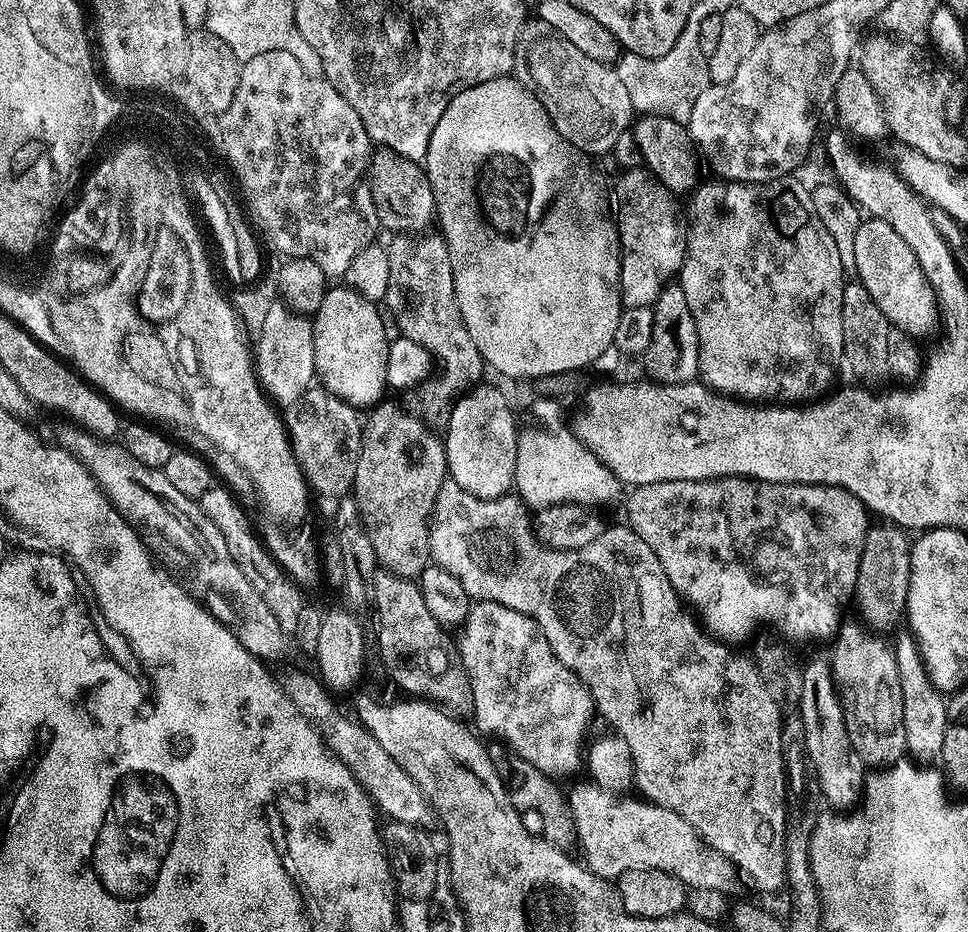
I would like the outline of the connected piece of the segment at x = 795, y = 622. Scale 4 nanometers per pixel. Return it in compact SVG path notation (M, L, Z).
M723 476L720 480L671 480L670 482L654 482L653 484L642 484L631 489L632 492L628 496L628 520L626 520L627 527L634 530L634 534L638 534L638 538L642 538L642 542L646 542L646 546L650 546L650 550L654 550L654 554L658 558L658 562L662 566L662 570L666 570L666 578L670 578L670 586L676 593L679 594L681 601L685 605L697 608L695 611L698 613L699 619L703 621L705 625L721 641L733 642L732 640L744 640L752 631L755 630L759 624L768 623L770 627L777 628L779 635L783 637L785 641L793 642L792 640L828 640L831 641L839 632L842 623L842 617L840 617L840 607L844 604L844 598L849 597L850 591L856 587L856 579L858 578L858 562L860 561L860 555L862 554L862 546L864 545L864 538L868 533L870 527L870 513L867 508L864 507L864 503L858 498L854 498L854 494L850 494L845 488L830 488L826 484L767 484L761 480L749 480L743 476Z

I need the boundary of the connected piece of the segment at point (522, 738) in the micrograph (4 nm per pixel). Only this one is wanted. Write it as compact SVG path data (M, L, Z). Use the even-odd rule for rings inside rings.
M481 600L469 607L460 630L458 651L470 678L475 727L481 733L493 732L508 743L511 755L521 756L543 772L582 768L584 731L594 716L592 696L588 687L558 662L539 626L518 610Z

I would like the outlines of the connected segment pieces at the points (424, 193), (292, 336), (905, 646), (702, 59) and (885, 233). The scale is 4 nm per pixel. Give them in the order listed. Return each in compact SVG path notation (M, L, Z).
M377 147L373 151L372 159L366 173L366 183L372 189L372 201L376 207L376 213L380 219L381 229L388 234L420 234L433 227L436 220L436 199L434 190L428 181L428 173L415 160L402 158L394 150Z
M274 303L266 313L262 330L255 333L254 340L254 371L269 401L276 406L298 402L298 398L302 398L302 394L306 394L316 380L312 320L301 316L299 312L290 311L283 303Z
M901 630L896 636L896 644L894 640L891 649L898 662L898 678L902 686L902 726L906 732L907 755L920 762L927 761L924 760L927 756L939 757L950 723L950 708L946 703L945 693L930 682L924 665L920 662L916 639L911 632Z
M697 2L694 10L686 18L686 25L674 42L669 53L658 59L646 59L633 52L623 53L615 65L615 70L622 81L622 86L629 93L633 109L643 115L668 117L672 121L686 124L694 110L699 95L711 84L708 58L702 54L699 46L699 25L702 18L717 15L718 8L712 4Z
M861 219L858 232L854 234L854 276L878 302L878 310L886 317L893 328L901 328L906 335L921 338L938 322L938 306L935 302L935 289L929 284L926 274L918 266L918 258L910 246L885 220Z

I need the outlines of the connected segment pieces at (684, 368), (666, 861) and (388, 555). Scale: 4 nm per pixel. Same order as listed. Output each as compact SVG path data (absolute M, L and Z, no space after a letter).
M679 283L666 285L651 310L654 314L654 335L642 357L644 368L648 371L647 379L657 384L693 383L700 370L698 330L694 326L694 314L690 314L690 306L686 306L686 294L682 294Z
M595 782L574 785L568 796L566 792L566 807L576 830L576 844L584 851L582 860L591 872L615 878L631 868L653 868L674 874L688 888L732 894L738 879L736 869L696 833L686 818L640 798L624 799L628 798Z
M381 402L367 413L362 424L364 433L362 450L358 454L358 470L354 470L354 482L350 492L356 498L360 525L370 538L370 552L375 563L385 572L416 578L430 563L428 526L436 495L448 476L448 463L441 437L429 431L415 416L409 416L407 408L396 404Z

